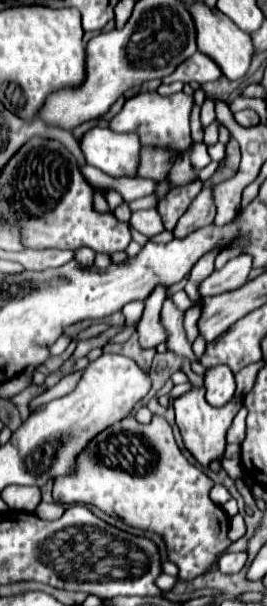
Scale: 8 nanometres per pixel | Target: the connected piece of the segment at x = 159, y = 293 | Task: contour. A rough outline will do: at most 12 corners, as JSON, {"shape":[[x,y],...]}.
{"shape":[[158,286],[144,302],[136,329],[142,348],[166,340],[160,310],[166,286]]}

